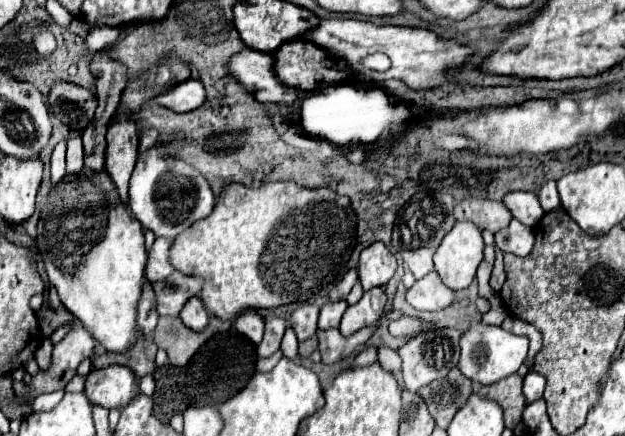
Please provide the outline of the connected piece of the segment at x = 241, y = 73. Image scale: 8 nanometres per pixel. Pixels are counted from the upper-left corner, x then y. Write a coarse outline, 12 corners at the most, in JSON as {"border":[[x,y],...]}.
{"border":[[243,48],[231,76],[263,104],[293,104],[273,74],[273,54]]}

